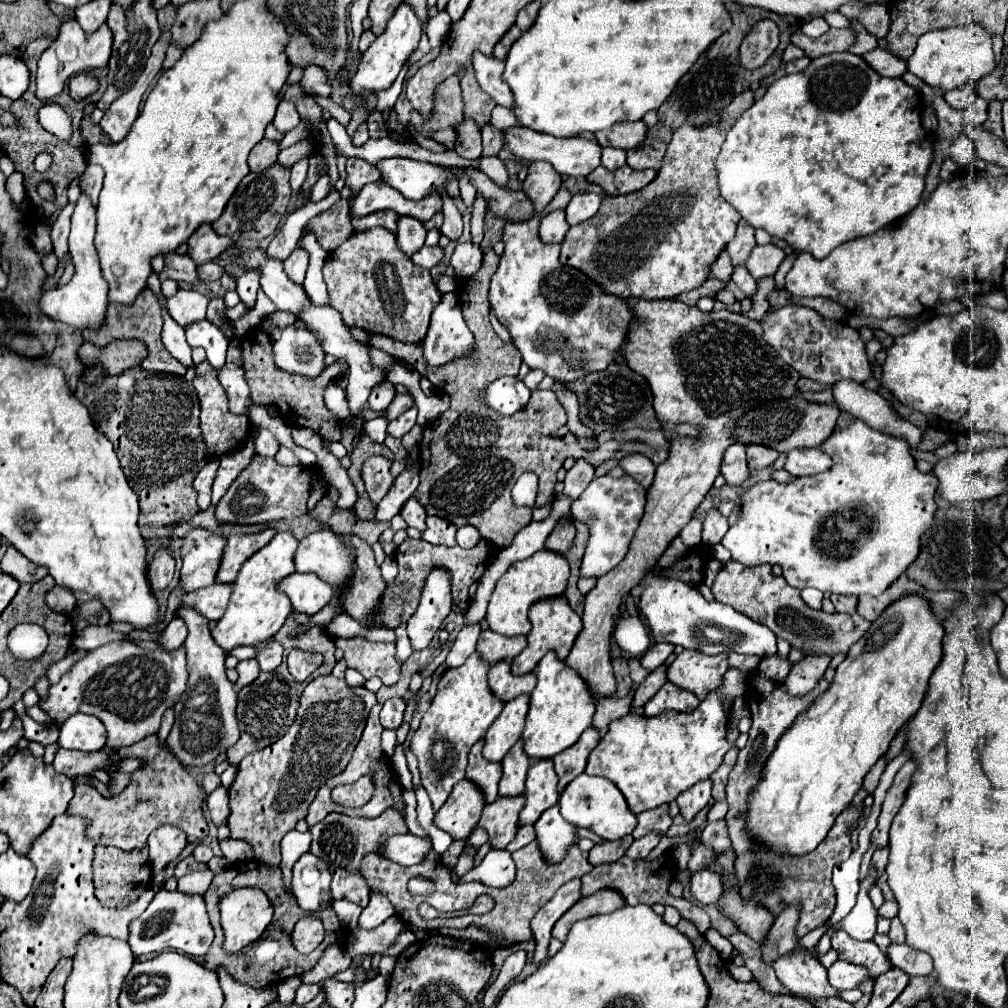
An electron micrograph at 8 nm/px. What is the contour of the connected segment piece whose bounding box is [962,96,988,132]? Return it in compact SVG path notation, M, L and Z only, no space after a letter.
M978 96L978 98L972 102L972 106L962 112L962 132L964 132L964 124L966 124L966 122L970 122L970 124L974 124L974 126L980 126L980 124L986 120L986 106L988 106L988 102Z

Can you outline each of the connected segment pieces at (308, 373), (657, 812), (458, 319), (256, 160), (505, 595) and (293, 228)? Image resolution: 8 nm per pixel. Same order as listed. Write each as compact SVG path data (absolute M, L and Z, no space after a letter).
M284 328L270 334L274 362L278 368L308 378L317 377L326 367L324 349L306 328Z
M662 804L658 808L654 808L654 810L646 810L646 812L638 814L636 818L638 818L638 826L632 832L634 838L642 838L652 830L664 834L672 824L672 818L668 816L668 804Z
M454 292L444 294L432 312L432 322L422 342L426 366L442 366L456 356L464 356L472 342L474 336L462 318L458 296Z
M262 138L250 152L250 158L248 158L250 170L268 168L268 164L272 164L276 160L276 154L278 154L278 144L274 140Z
M540 550L534 556L512 564L506 574L498 580L496 590L490 598L486 620L490 624L490 630L504 634L504 636L516 636L516 634L528 634L532 624L528 620L528 608L532 602L548 598L548 596L558 596L566 590L566 582L570 576L568 560L552 550Z
M332 190L324 200L320 200L320 202L308 202L306 206L294 210L286 218L284 226L274 234L270 246L266 248L266 256L268 258L272 256L272 258L278 258L278 260L284 260L296 248L298 238L302 234L302 228L308 224L308 220L314 218L316 214L328 210L330 204L334 204L338 200L340 200L340 192L338 190Z

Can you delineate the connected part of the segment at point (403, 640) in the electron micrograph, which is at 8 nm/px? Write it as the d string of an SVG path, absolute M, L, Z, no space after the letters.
M400 622L396 628L394 628L394 634L396 634L396 658L400 662L404 662L410 654L412 654L412 646L410 646L410 640L408 640L408 634L406 634L406 624Z

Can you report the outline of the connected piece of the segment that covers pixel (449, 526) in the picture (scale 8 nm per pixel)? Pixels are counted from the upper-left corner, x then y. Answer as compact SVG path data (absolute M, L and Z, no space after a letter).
M428 516L426 520L428 528L422 532L422 538L430 544L444 544L444 546L456 546L456 526L444 518Z

